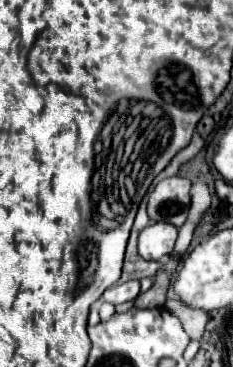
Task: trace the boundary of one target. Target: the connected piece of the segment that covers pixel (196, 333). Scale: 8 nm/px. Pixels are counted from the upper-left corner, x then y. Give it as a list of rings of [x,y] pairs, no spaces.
[[[167,300],[165,308],[179,318],[191,340],[199,341],[202,338],[209,316],[205,310],[189,308],[181,300]]]

